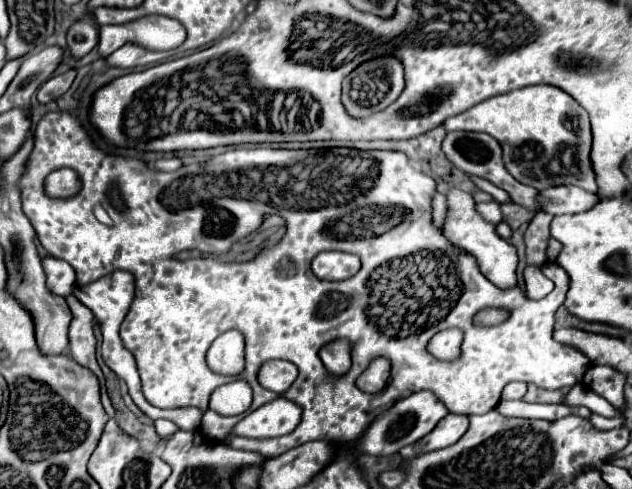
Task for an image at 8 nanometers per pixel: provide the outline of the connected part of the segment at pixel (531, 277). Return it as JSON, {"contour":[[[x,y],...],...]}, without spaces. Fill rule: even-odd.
{"contour":[[[528,271],[528,273],[524,273],[524,279],[526,279],[526,287],[528,287],[528,291],[526,291],[528,299],[542,299],[554,289],[554,283],[542,273]]]}

